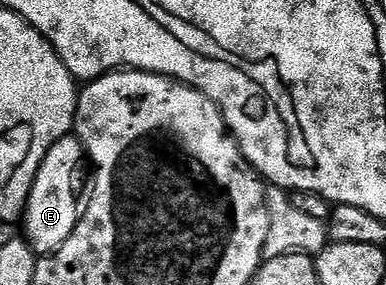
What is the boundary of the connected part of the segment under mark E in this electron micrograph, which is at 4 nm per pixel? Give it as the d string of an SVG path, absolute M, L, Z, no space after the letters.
M68 134L54 143L42 159L38 174L35 175L22 214L22 235L35 256L54 253L70 237L79 221L80 209L74 206L74 199L70 193L70 173L78 161L79 144L80 141L73 134Z

